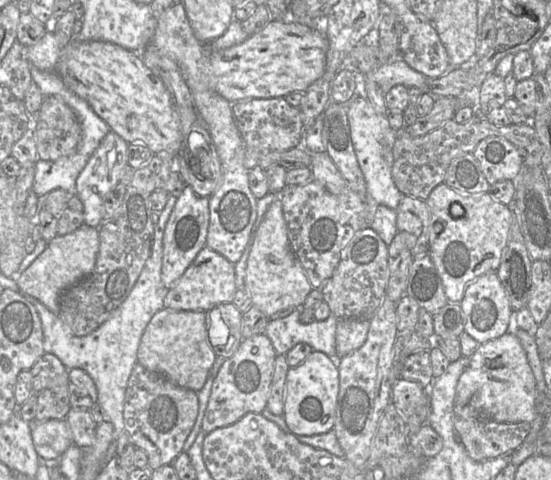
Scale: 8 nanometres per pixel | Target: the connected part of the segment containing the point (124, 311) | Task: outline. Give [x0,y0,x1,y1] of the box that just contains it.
[25,194,177,464]

